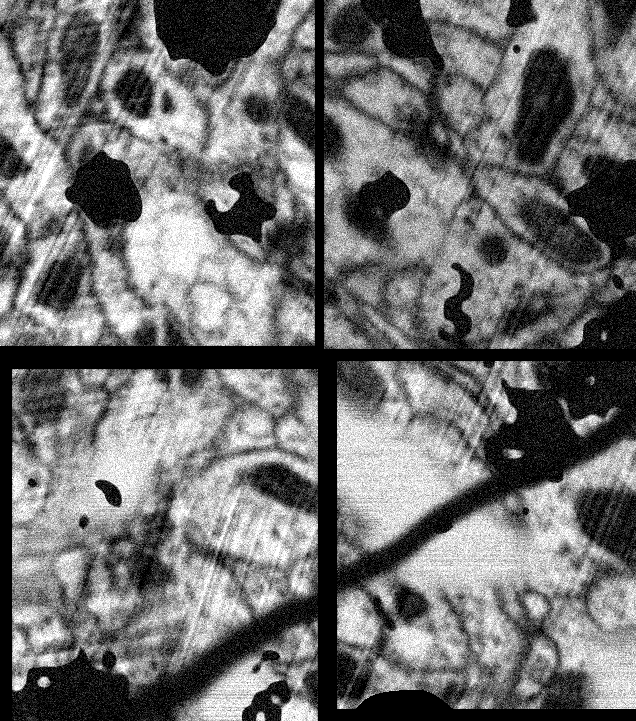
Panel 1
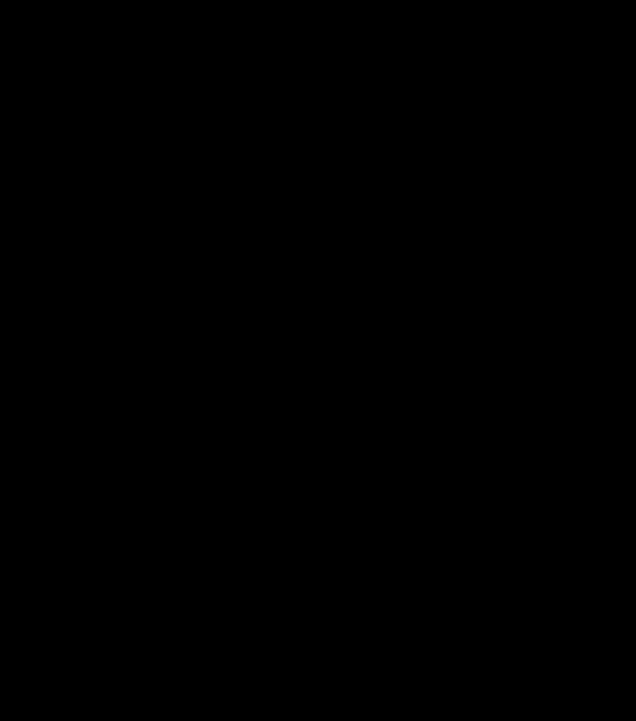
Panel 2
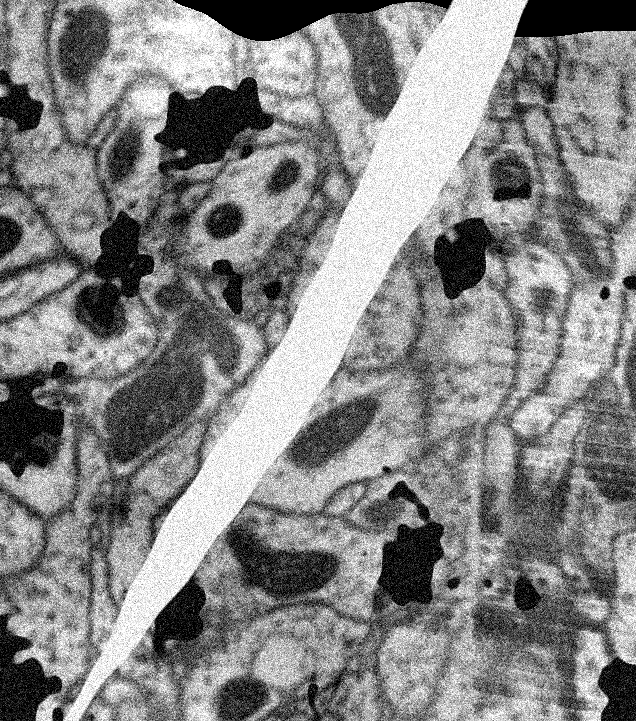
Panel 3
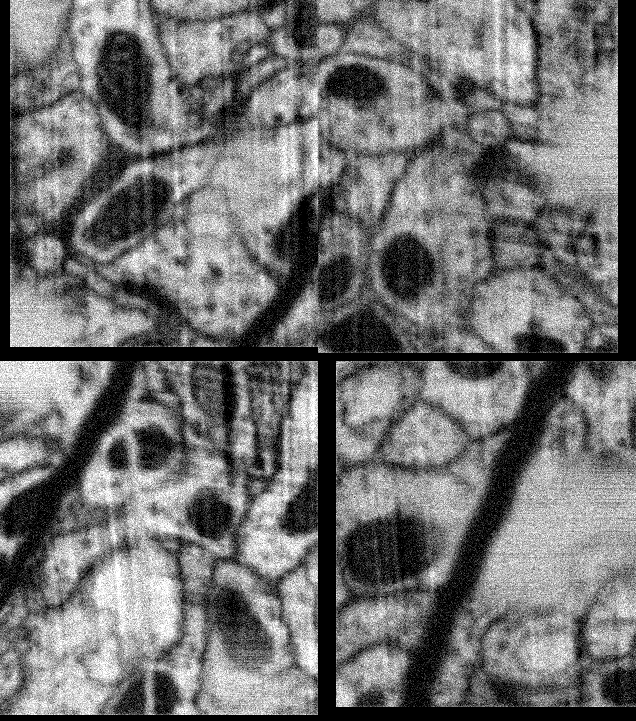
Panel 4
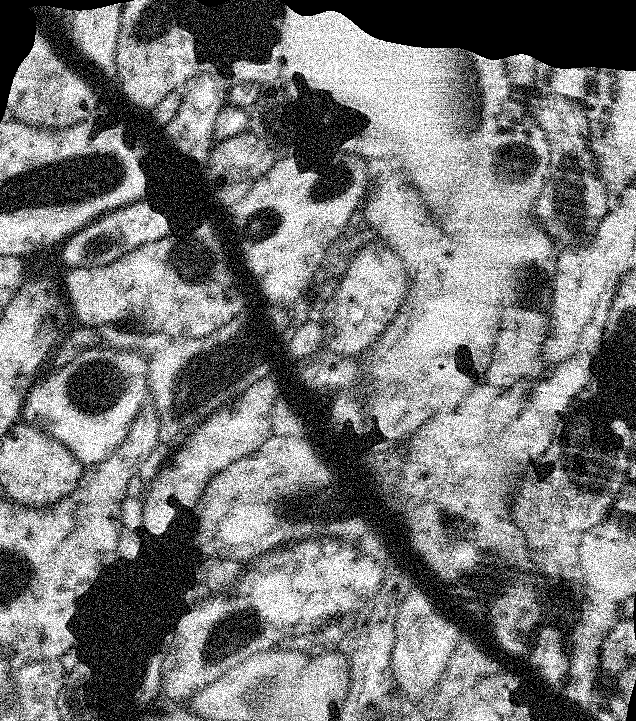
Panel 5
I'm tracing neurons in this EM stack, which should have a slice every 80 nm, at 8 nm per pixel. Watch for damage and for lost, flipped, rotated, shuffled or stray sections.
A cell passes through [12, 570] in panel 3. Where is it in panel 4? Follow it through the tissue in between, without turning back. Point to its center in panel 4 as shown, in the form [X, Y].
[427, 438]

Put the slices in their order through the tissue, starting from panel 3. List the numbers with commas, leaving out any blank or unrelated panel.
3, 5, 1, 4

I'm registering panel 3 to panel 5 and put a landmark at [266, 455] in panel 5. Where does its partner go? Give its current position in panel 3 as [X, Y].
[250, 526]

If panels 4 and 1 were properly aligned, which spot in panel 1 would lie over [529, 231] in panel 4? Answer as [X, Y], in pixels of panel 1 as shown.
[111, 644]

